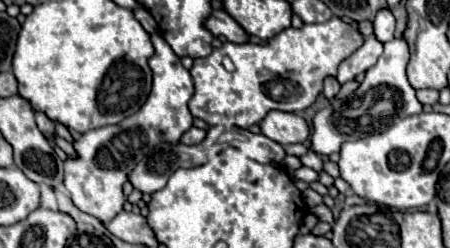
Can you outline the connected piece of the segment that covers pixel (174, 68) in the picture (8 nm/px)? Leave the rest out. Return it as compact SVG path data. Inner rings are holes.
M157 32L151 34L151 42L155 46L155 54L149 60L153 70L153 88L145 106L115 126L103 126L85 132L73 142L79 158L69 158L65 162L63 186L73 204L103 224L111 222L123 210L125 194L121 186L127 182L127 174L145 156L145 152L155 148L159 142L179 142L181 134L193 126L193 116L187 108L187 102L193 94L191 74L183 68L179 56L175 56L171 46Z

